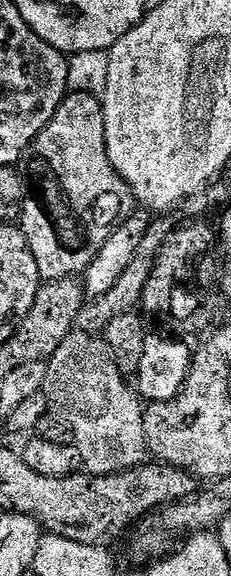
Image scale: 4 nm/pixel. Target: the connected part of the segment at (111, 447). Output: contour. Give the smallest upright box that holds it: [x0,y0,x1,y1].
[43,332,150,474]

